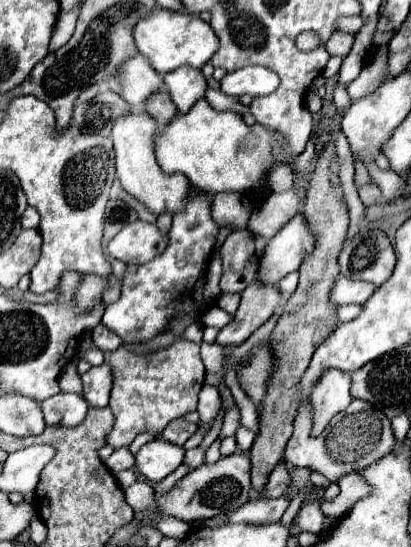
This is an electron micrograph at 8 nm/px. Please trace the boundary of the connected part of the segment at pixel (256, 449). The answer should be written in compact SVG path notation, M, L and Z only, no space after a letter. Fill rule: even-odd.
M330 139L320 157L316 159L306 203L304 203L304 215L310 227L314 229L318 237L318 249L302 263L300 267L300 283L294 295L288 299L278 325L272 333L272 349L274 357L278 361L278 367L274 369L274 377L270 379L268 393L260 411L260 433L250 449L250 459L252 459L252 485L258 493L264 491L268 483L268 475L276 467L276 463L282 459L286 441L292 435L292 423L294 423L294 411L298 407L300 399L300 381L302 375L306 373L310 359L318 345L332 333L332 329L338 325L336 319L336 307L330 305L328 293L330 285L334 283L334 277L340 273L338 269L338 253L342 247L342 241L346 239L346 229L348 229L348 205L340 193L334 193L334 185L330 181L330 165L336 155L334 151L334 139ZM342 209L346 211L346 217L342 217Z

